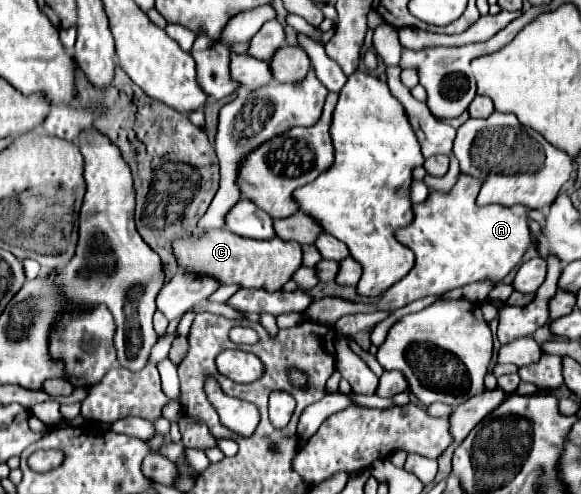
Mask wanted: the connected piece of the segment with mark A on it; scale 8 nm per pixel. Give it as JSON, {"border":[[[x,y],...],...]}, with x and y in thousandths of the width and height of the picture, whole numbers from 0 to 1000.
{"border":[[[793,352],[787,372],[773,393],[759,393],[742,385],[735,409],[714,413],[714,441],[701,462],[683,470],[687,490],[704,498],[714,510],[711,547],[676,575],[652,611],[625,615],[604,611],[583,599],[556,599],[539,607],[522,628],[522,644],[573,660],[587,640],[618,636],[618,632],[645,632],[645,628],[683,628],[721,603],[742,595],[762,595],[780,583],[804,579],[811,571],[824,571],[842,563],[845,571],[866,567],[900,522],[907,502],[914,498],[914,466],[907,457],[907,421],[904,417],[824,417],[824,364]]]}

